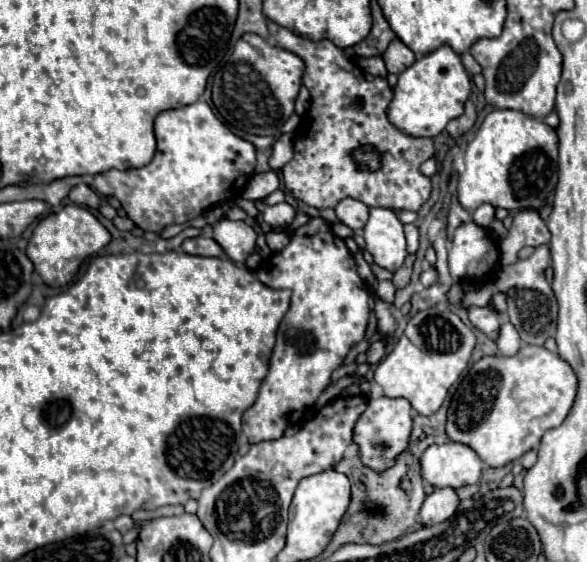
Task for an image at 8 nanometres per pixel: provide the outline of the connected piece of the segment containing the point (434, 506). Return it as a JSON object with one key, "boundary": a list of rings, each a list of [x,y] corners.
{"boundary":[[[449,487],[435,489],[431,495],[427,495],[427,499],[421,505],[421,511],[419,511],[421,523],[429,527],[435,523],[447,521],[455,515],[457,507],[459,507],[459,499],[455,489],[449,489]]]}

